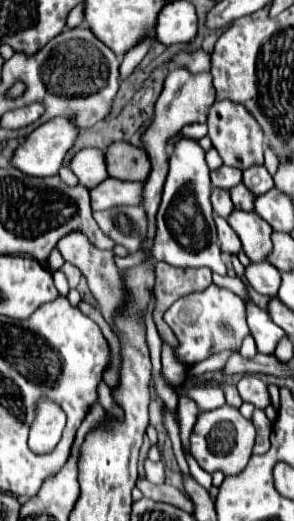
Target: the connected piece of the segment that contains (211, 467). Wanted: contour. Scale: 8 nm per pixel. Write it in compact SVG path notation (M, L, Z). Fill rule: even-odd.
M225 404L217 410L199 412L197 424L191 432L191 456L209 474L219 470L225 476L235 476L235 474L243 472L243 468L249 462L251 448L253 448L253 438L255 438L253 422L243 418L237 408Z

